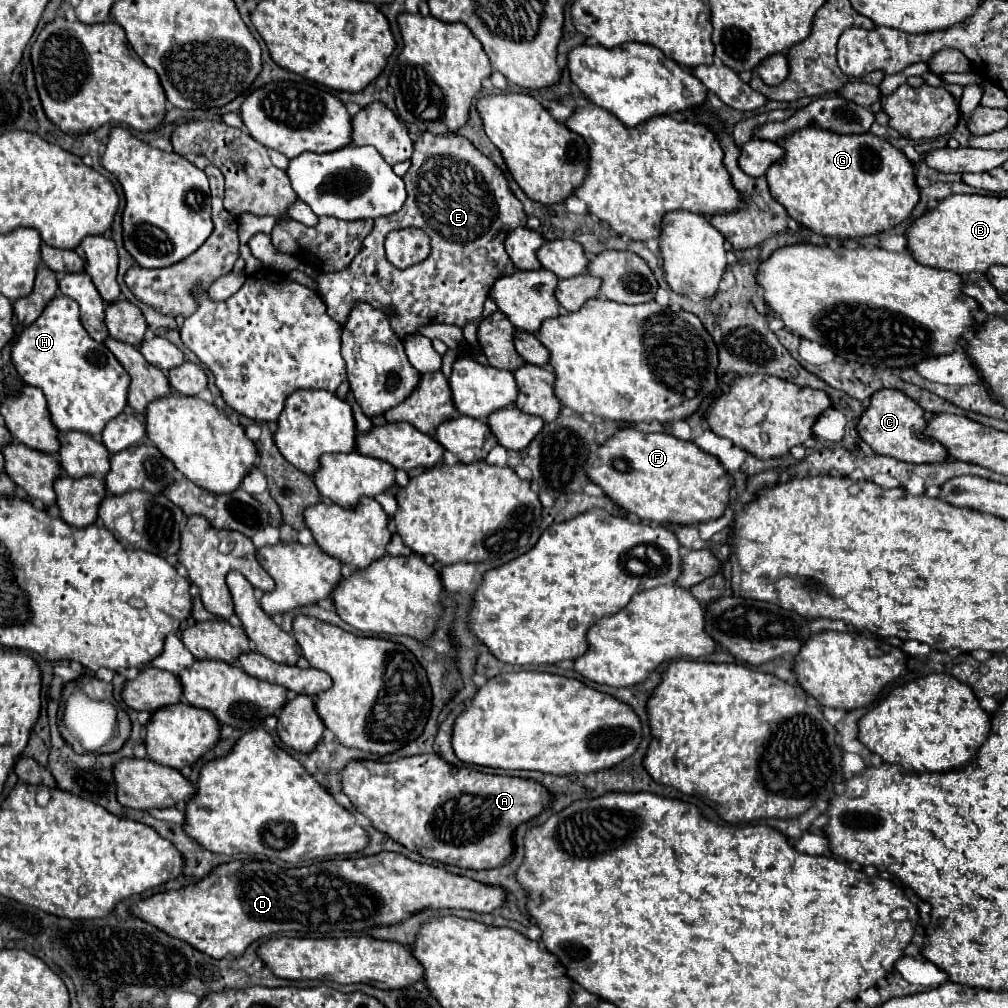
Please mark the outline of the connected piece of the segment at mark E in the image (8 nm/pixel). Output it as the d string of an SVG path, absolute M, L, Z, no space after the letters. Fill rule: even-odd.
M428 132L420 134L418 140L414 142L414 154L410 162L412 164L404 174L406 192L408 192L404 206L396 214L374 220L372 232L364 238L360 252L356 254L356 258L346 270L318 274L320 294L328 308L328 314L340 324L346 322L352 304L362 300L380 310L392 306L396 310L396 318L390 318L390 324L400 338L416 332L418 326L426 326L426 324L464 326L466 322L472 322L482 316L484 302L488 298L488 290L492 288L492 282L496 282L500 274L510 274L514 270L504 250L504 238L510 230L518 226L526 226L526 214L522 210L520 200L510 192L504 172L498 166L492 166L492 162L484 158L484 154L480 154L472 146L472 142L468 142L458 134L444 134L444 136L436 136ZM408 226L420 228L430 236L432 252L424 262L406 270L398 270L386 260L384 238L390 230L402 230Z

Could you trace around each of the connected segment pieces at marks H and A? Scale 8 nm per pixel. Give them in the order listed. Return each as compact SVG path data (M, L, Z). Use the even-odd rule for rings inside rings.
M54 296L44 312L12 344L12 364L18 376L44 392L52 424L64 430L80 430L100 436L108 420L116 418L126 406L128 374L114 354L100 342L92 340L80 324L80 308L68 296Z
M436 752L406 756L392 762L354 760L342 768L340 776L342 792L360 814L370 818L376 830L424 858L472 870L486 870L504 864L512 856L512 830L520 822L538 816L550 804L550 794L534 780L486 774L474 768L456 768L444 762Z

